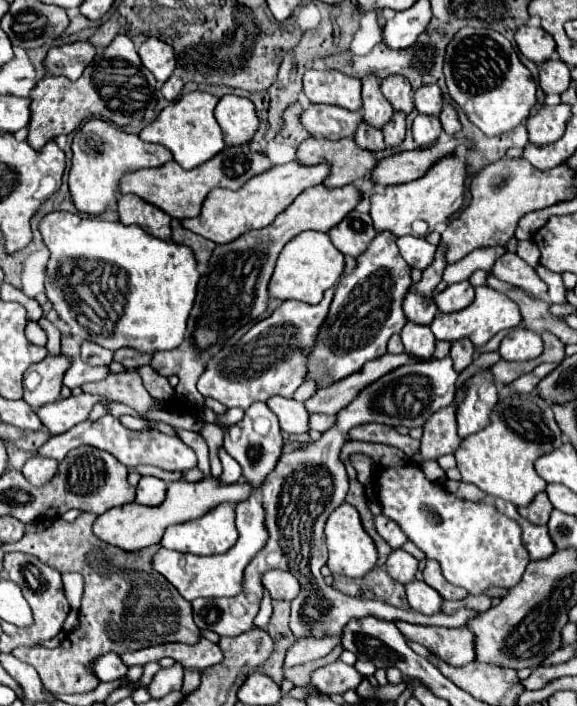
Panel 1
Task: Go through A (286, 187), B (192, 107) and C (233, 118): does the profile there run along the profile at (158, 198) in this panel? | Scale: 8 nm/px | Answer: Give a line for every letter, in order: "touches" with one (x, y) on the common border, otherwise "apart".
A: touches (225, 188)
B: touches (200, 164)
C: touches (238, 144)

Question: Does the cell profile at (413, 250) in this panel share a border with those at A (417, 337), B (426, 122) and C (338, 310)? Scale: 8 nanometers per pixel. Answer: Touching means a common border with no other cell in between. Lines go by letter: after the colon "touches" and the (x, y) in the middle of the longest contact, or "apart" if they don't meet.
A: apart
B: apart
C: touches (401, 254)

